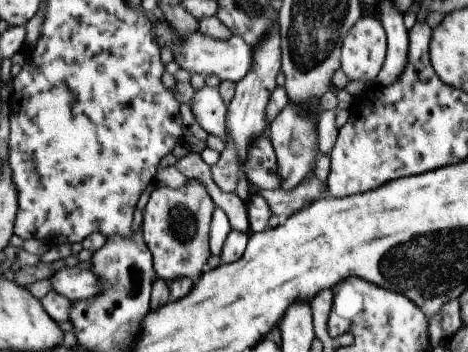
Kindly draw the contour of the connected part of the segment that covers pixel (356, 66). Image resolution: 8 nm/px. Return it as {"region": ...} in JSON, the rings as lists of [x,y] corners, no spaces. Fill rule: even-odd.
{"region":[[[361,16],[341,43],[340,69],[348,79],[373,81],[386,54],[386,35],[380,20]]]}

